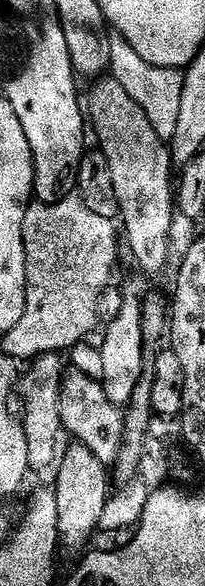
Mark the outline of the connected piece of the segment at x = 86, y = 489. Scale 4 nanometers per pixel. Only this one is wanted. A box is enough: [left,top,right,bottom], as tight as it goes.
[54,444,110,549]

